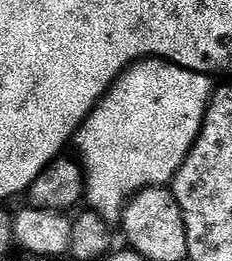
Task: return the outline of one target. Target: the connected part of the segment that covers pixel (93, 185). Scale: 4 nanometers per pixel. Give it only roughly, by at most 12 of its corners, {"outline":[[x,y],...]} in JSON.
{"outline":[[143,59],[76,134],[91,210],[173,182],[207,74]]}

